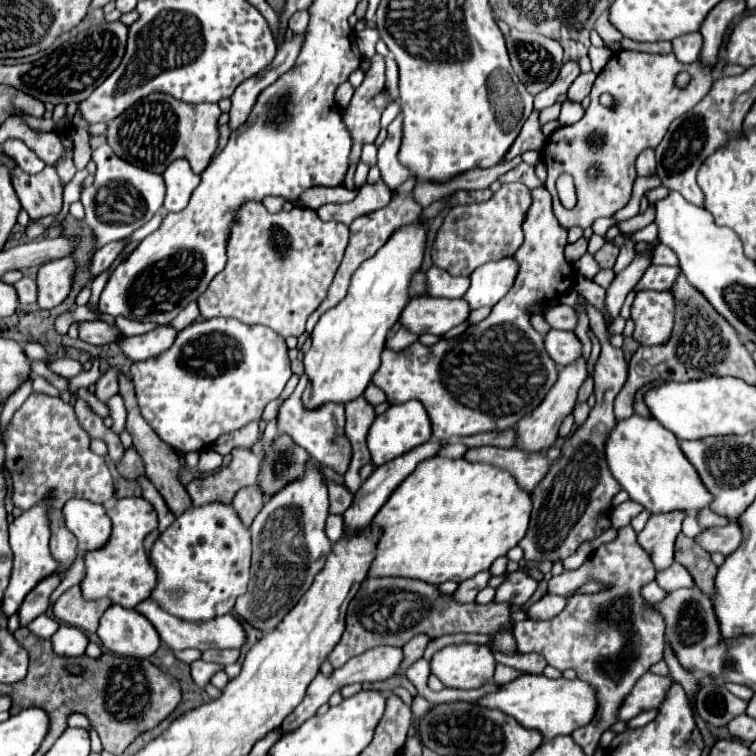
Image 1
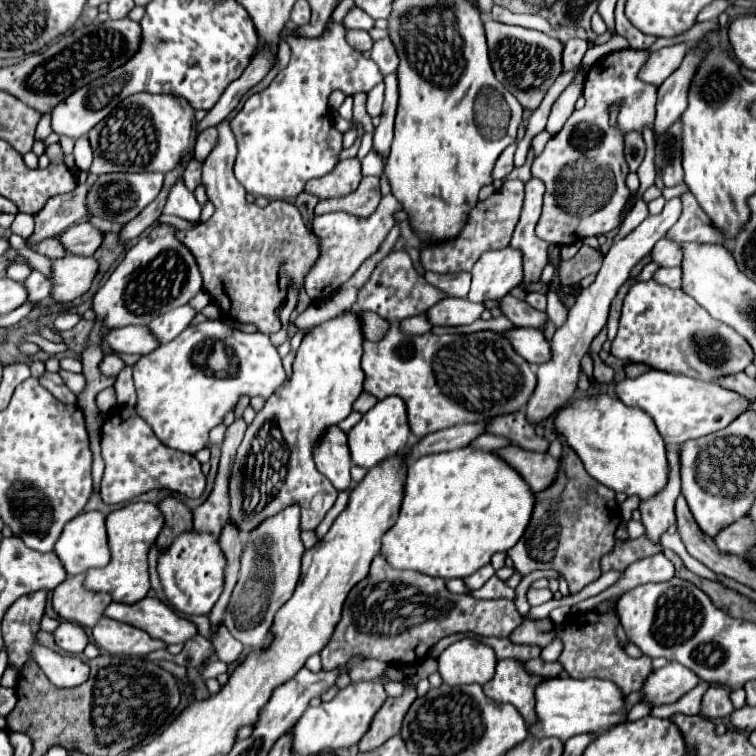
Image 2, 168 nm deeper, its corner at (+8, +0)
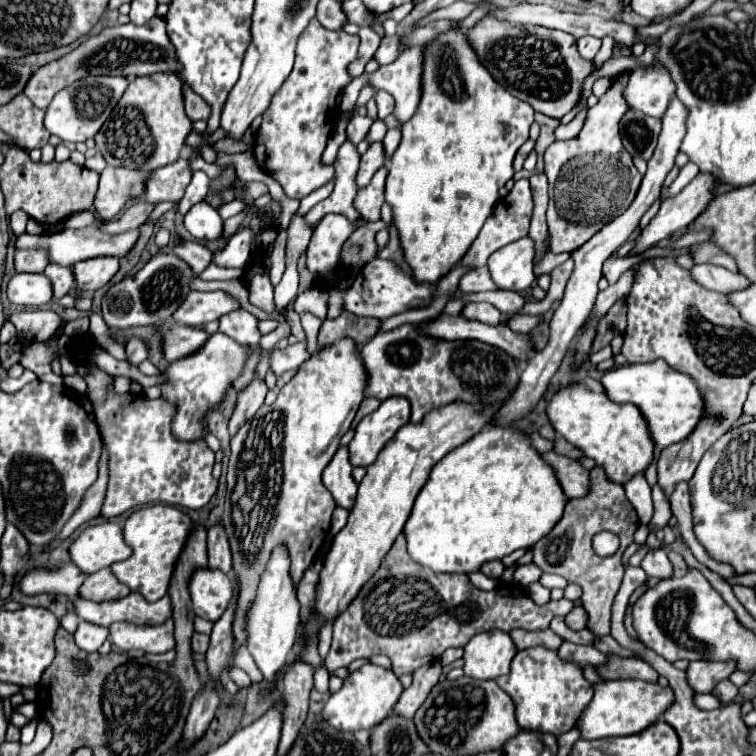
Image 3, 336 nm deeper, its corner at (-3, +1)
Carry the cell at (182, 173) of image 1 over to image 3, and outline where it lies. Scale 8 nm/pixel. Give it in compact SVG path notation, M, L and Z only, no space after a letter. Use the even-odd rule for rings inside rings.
M201 201L189 209L185 215L185 229L199 243L211 243L221 239L223 235L223 219L221 215L207 203Z

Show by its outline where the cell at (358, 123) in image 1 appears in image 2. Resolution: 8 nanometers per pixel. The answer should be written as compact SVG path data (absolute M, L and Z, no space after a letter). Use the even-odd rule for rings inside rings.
M388 38L374 42L372 60L380 66L380 72L396 72L396 68L398 68L398 56Z

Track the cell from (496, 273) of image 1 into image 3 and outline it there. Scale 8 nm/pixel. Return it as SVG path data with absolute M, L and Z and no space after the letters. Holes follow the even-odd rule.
M523 237L515 243L505 245L489 257L489 271L495 283L501 289L523 291L533 285L533 259L535 259L535 241L531 237Z

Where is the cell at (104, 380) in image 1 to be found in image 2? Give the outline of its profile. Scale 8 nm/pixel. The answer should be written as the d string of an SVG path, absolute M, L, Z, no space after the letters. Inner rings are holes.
M106 354L106 356L102 358L102 362L100 362L100 372L102 372L104 376L108 376L108 378L118 376L118 372L120 372L122 368L124 368L124 362L120 360L118 354Z

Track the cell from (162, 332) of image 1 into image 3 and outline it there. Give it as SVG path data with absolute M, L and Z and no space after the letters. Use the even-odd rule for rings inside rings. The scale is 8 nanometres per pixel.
M189 291L185 301L175 311L173 319L183 325L205 325L209 321L217 321L223 315L241 309L239 301L225 291Z

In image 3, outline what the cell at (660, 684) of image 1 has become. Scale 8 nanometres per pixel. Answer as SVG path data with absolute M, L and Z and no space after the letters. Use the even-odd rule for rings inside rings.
M691 661L687 669L687 679L697 693L711 693L715 683L727 679L733 671L733 661Z

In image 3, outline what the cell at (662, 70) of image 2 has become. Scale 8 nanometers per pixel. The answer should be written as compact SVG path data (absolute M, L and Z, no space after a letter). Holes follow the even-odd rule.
M655 65L655 69L635 69L629 75L623 97L627 105L635 111L643 111L651 117L661 117L675 93L671 75L665 67Z

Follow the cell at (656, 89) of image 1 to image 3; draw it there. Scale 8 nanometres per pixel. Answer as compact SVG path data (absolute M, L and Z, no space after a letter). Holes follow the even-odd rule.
M627 73L619 77L599 103L589 109L587 121L575 139L555 141L545 151L545 175L549 177L547 225L553 253L573 253L579 249L603 225L627 211L639 191L643 175L633 165L631 155L623 149L619 139L619 119L629 111L623 99L627 77Z

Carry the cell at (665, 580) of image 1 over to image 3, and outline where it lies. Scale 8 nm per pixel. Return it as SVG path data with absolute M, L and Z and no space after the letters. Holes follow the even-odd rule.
M657 549L657 551L649 551L645 555L645 559L641 561L641 567L645 569L645 573L649 577L661 577L661 579L667 579L671 577L673 573L673 567L671 567L671 561L667 559L667 553L665 549Z

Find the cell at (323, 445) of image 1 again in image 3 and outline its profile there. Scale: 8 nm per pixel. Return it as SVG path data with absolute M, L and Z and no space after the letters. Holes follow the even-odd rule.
M347 447L337 449L335 457L327 465L327 469L323 471L323 485L331 491L335 505L343 507L343 509L351 509L353 501L355 501L357 483L353 481L351 471L353 471L353 467L349 463Z

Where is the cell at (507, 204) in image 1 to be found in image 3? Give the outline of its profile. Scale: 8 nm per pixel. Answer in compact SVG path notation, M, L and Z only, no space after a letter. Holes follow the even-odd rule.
M521 179L515 183L515 187L511 189L511 193L501 199L491 217L485 221L479 237L475 239L475 243L471 245L471 249L467 251L467 255L461 259L461 265L469 265L469 267L483 267L489 259L489 255L521 237L527 235L529 231L529 221L531 221L531 211L533 211L533 199L531 199L531 189L529 189L529 181L527 179Z

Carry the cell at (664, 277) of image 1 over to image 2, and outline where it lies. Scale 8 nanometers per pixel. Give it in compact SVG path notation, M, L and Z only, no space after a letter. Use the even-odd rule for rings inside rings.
M658 268L652 276L654 282L664 284L668 288L680 288L682 284L682 270L680 268Z

